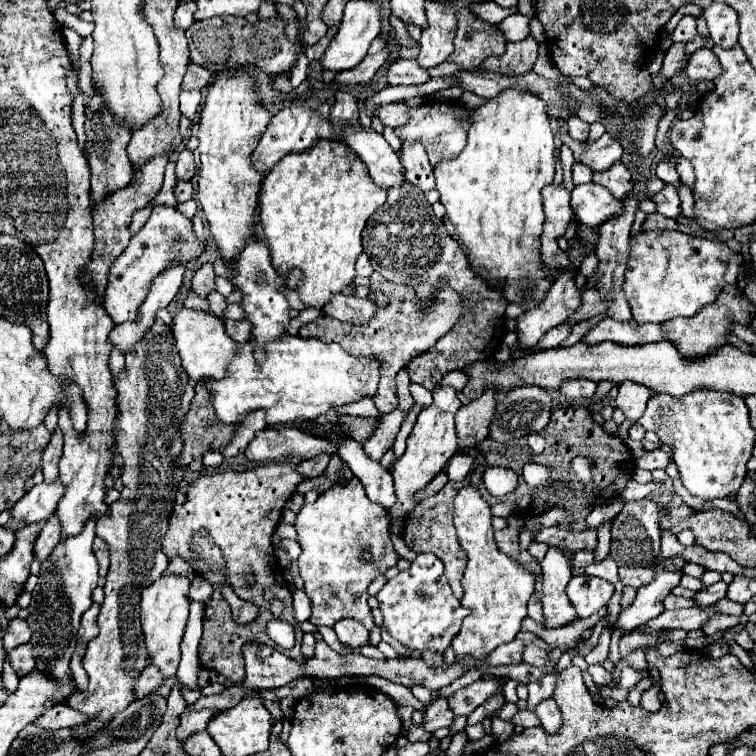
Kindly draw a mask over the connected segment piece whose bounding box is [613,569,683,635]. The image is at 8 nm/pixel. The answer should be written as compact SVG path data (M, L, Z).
M659 569L653 577L651 583L643 585L637 589L637 599L629 609L623 609L613 631L619 635L627 635L639 625L647 623L649 619L657 617L659 613L665 611L663 599L671 593L673 587L679 585L683 573L681 571L667 571Z

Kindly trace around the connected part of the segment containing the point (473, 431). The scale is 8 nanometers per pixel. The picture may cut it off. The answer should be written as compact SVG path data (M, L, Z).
M485 391L479 399L463 405L455 415L457 427L457 453L463 453L465 447L477 447L487 437L487 429L495 411L497 391Z

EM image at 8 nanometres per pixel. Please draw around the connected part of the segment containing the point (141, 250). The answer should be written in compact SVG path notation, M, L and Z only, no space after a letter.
M159 205L153 209L145 227L131 237L129 247L119 255L109 271L109 283L105 287L103 305L115 323L133 321L137 317L137 309L147 297L147 291L153 279L165 271L165 267L173 267L175 263L187 265L189 261L197 259L205 251L205 243L199 241L193 233L193 223L189 217L181 215L173 207Z

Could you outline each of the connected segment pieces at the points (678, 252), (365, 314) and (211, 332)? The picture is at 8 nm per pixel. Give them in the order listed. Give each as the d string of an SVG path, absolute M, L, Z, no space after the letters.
M647 229L639 231L631 239L629 261L623 281L623 293L629 301L631 313L635 323L665 323L673 317L693 317L701 307L713 303L717 295L731 283L737 283L739 267L743 265L743 255L733 253L725 243L691 237L681 231L667 231L667 229Z
M337 293L323 311L339 321L347 321L353 325L367 325L375 317L377 305L371 299Z
M181 309L175 317L173 317L173 339L177 345L177 351L181 355L181 365L187 371L187 375L193 381L205 379L205 377L213 377L213 379L221 379L227 371L229 361L235 357L235 349L237 343L225 333L225 325L223 319L215 317L209 311L195 311L195 309Z

